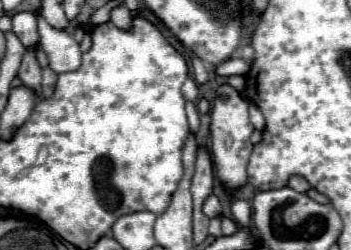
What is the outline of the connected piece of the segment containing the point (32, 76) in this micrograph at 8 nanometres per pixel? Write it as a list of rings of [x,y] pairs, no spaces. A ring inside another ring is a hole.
[[[36,46],[26,48],[26,54],[22,58],[22,66],[18,70],[18,76],[24,86],[36,90],[40,94],[40,82],[42,82],[42,68],[36,60]]]

